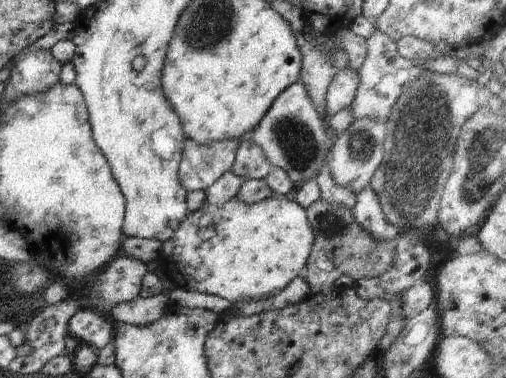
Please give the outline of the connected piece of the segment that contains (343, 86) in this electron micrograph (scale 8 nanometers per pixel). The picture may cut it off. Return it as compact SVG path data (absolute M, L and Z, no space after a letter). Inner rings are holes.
M349 67L340 70L330 82L326 94L326 112L334 115L354 101L359 75Z

